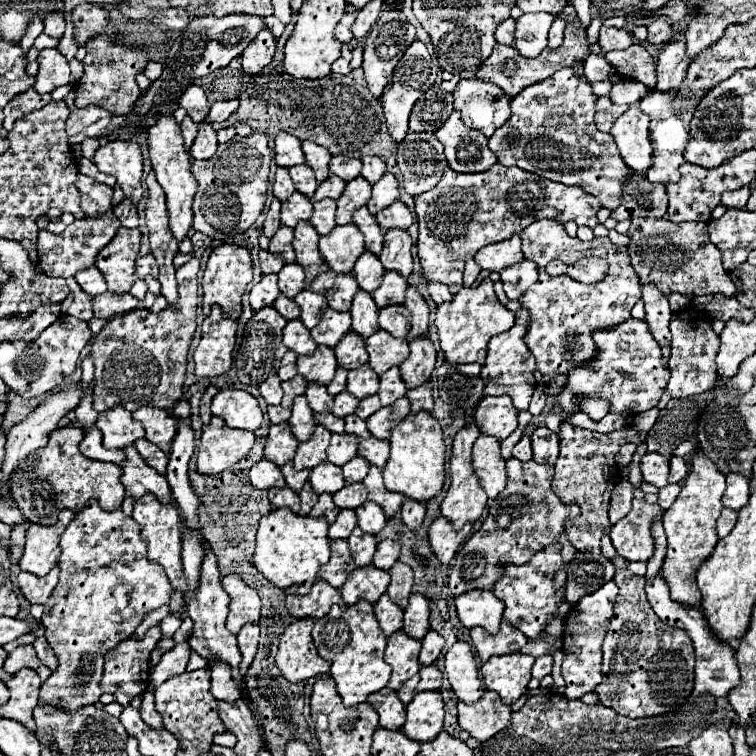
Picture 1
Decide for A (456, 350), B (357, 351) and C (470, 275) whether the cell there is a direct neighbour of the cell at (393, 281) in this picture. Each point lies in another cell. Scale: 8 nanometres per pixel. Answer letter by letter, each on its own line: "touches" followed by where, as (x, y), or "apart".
A: apart
B: apart
C: apart

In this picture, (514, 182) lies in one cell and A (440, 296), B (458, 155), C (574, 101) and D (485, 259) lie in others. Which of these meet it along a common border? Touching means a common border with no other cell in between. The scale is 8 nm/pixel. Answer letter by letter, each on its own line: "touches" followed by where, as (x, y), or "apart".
A: touches (445, 285)
B: touches (470, 172)
C: touches (553, 180)
D: touches (492, 243)

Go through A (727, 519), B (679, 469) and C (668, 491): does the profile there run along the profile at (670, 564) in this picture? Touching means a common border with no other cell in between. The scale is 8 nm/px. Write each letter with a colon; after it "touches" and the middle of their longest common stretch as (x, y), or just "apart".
A: touches (715, 523)
B: touches (688, 471)
C: touches (675, 498)

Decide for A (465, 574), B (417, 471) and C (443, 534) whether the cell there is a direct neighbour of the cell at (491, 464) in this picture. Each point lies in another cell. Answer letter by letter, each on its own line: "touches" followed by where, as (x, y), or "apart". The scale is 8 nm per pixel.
A: touches (505, 482)
B: apart
C: apart

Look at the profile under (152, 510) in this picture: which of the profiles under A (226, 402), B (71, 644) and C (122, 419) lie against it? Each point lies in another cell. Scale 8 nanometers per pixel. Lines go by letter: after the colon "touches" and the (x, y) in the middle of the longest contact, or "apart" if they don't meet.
A: apart
B: touches (146, 551)
C: apart

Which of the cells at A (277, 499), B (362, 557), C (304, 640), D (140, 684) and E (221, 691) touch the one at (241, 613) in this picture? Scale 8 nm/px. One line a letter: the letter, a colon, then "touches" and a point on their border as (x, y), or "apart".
A: apart
B: apart
C: apart
D: apart
E: apart

